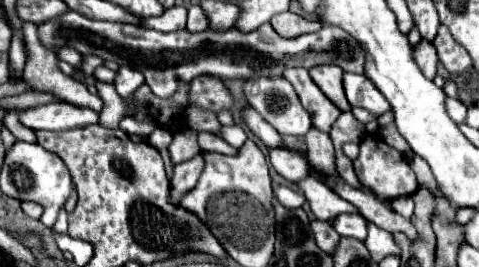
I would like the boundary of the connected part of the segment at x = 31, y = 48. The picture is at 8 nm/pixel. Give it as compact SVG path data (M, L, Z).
M22 23L22 31L24 31L24 37L26 37L26 67L24 67L24 79L30 83L30 87L36 89L36 91L50 91L50 93L54 93L60 101L66 101L66 103L72 103L72 105L78 105L78 107L90 107L90 109L94 109L94 111L100 113L100 109L102 109L102 99L100 99L98 95L88 93L86 85L74 81L72 77L68 77L68 75L64 75L64 73L60 71L60 67L58 67L58 57L56 57L50 49L46 49L46 47L42 47L42 45L38 43L38 33L36 33L36 29L38 29L38 25L34 25L34 23Z

